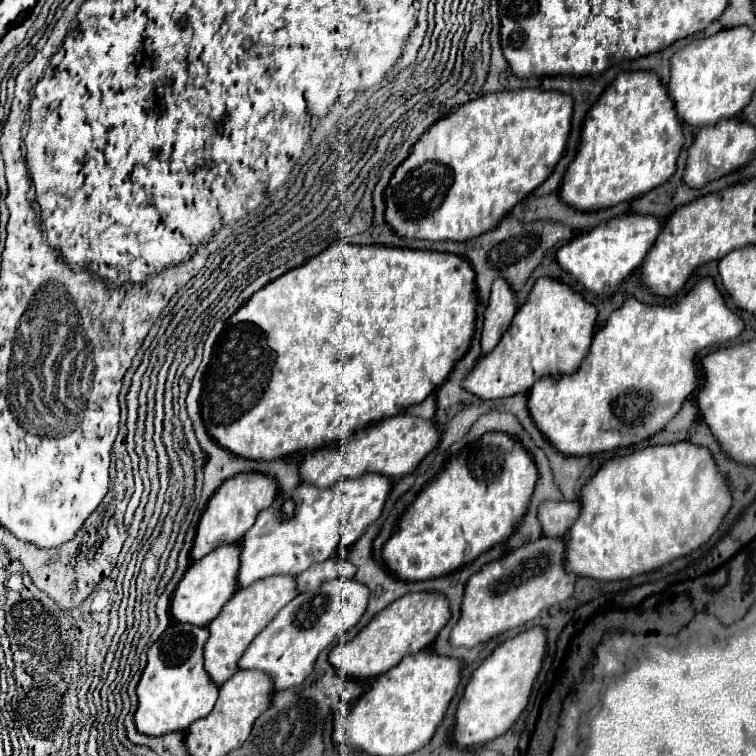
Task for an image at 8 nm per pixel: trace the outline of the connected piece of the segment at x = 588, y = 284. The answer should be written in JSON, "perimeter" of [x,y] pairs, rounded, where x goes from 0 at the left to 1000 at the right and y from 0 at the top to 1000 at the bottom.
{"perimeter":[[[824,283],[803,294],[795,294],[784,304],[747,320],[734,333],[734,344],[745,360],[755,362],[779,386],[808,392],[816,384],[816,378],[824,373],[824,368],[848,352],[856,331],[872,312],[872,304],[874,294],[866,286]]]}

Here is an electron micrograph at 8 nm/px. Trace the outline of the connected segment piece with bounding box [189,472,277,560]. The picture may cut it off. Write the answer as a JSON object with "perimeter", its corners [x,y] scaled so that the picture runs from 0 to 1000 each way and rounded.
{"perimeter":[[[316,624],[306,632],[300,632],[287,648],[284,653],[276,659],[266,688],[261,693],[261,706],[255,714],[255,725],[253,725],[253,741],[263,741],[271,733],[276,733],[279,728],[284,728],[292,720],[316,720],[321,706],[332,698],[332,690],[337,690],[337,680],[343,680],[343,675],[358,669],[358,664],[364,661],[366,653],[366,640],[358,630],[345,627],[345,624]]]}

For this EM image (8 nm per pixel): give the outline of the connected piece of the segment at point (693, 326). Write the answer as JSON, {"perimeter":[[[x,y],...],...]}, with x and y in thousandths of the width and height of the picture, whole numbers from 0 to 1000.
{"perimeter":[[[940,368],[922,373],[911,389],[890,405],[853,405],[829,394],[821,407],[811,410],[800,431],[784,444],[776,474],[766,489],[753,497],[721,497],[710,503],[697,524],[697,540],[731,590],[753,603],[774,603],[843,587],[874,571],[898,545],[901,534],[919,519],[919,468],[940,455],[956,455],[983,439],[983,423],[959,405],[954,386]]]}

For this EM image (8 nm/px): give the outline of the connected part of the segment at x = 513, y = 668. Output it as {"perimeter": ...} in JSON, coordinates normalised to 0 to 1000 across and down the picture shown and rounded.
{"perimeter":[[[700,831],[681,844],[660,852],[623,892],[620,905],[612,913],[612,923],[602,939],[602,960],[599,979],[604,989],[620,989],[631,984],[649,981],[668,971],[687,944],[694,939],[705,899],[710,897],[718,868],[721,868],[721,847],[724,839],[718,831]]]}

